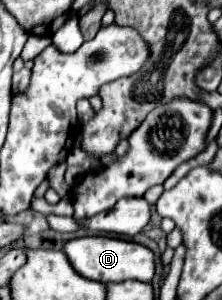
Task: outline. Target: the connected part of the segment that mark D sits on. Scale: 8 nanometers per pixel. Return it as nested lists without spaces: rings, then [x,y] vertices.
[[[84,235],[66,241],[64,253],[76,273],[100,283],[120,283],[128,279],[150,283],[154,277],[154,253],[132,241],[104,237],[104,235]]]

